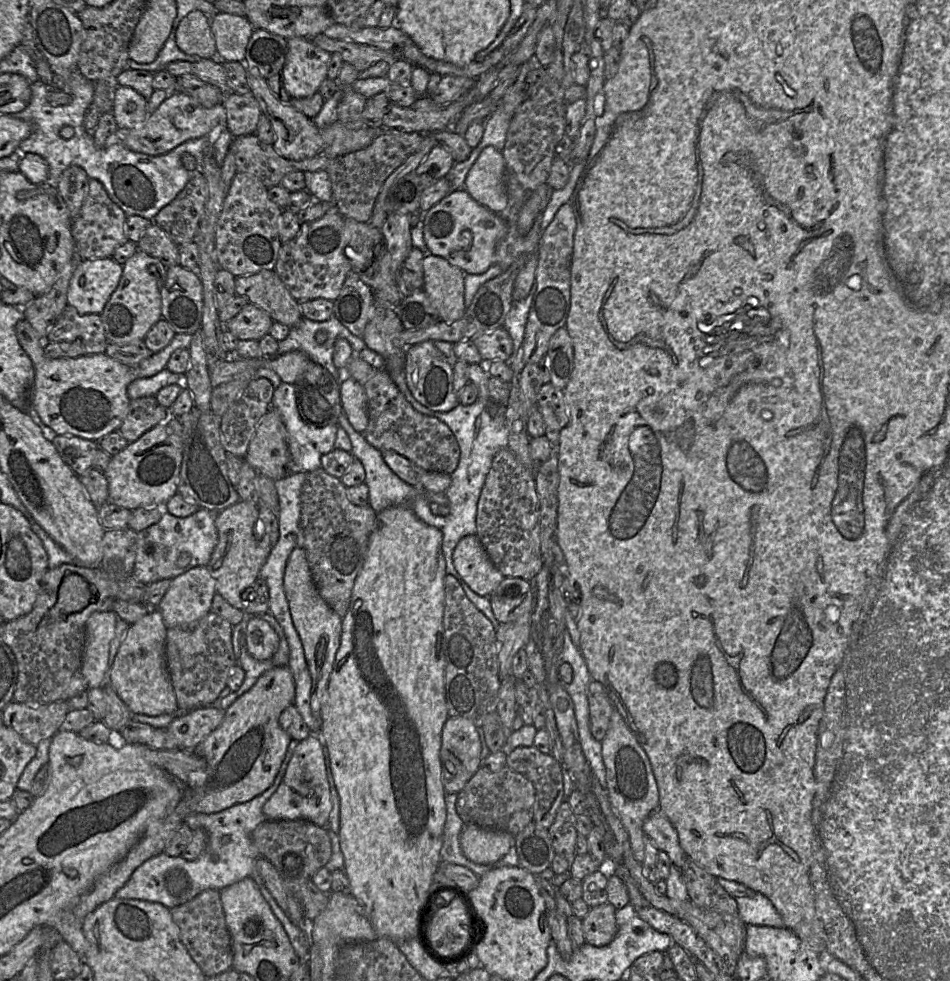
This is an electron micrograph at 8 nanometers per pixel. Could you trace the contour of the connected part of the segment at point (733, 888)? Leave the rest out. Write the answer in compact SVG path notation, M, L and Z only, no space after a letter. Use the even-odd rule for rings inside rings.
M716 878L728 894L737 901L738 915L746 925L786 927L782 916L766 896L736 881Z

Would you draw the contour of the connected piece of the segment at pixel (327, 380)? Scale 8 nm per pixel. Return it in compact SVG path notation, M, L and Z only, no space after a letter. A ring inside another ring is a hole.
M311 361L293 385L299 415L307 424L338 424L342 413L340 387L326 368Z

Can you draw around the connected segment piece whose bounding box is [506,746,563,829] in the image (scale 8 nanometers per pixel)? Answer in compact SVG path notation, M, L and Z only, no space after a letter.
M518 746L506 755L506 765L528 779L535 789L533 821L545 829L553 824L563 800L563 775L559 762L551 754L540 752L535 746Z

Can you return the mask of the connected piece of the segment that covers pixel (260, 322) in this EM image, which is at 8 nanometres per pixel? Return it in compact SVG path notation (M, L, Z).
M249 303L225 324L225 329L230 331L239 340L258 341L269 333L273 322L266 311Z

